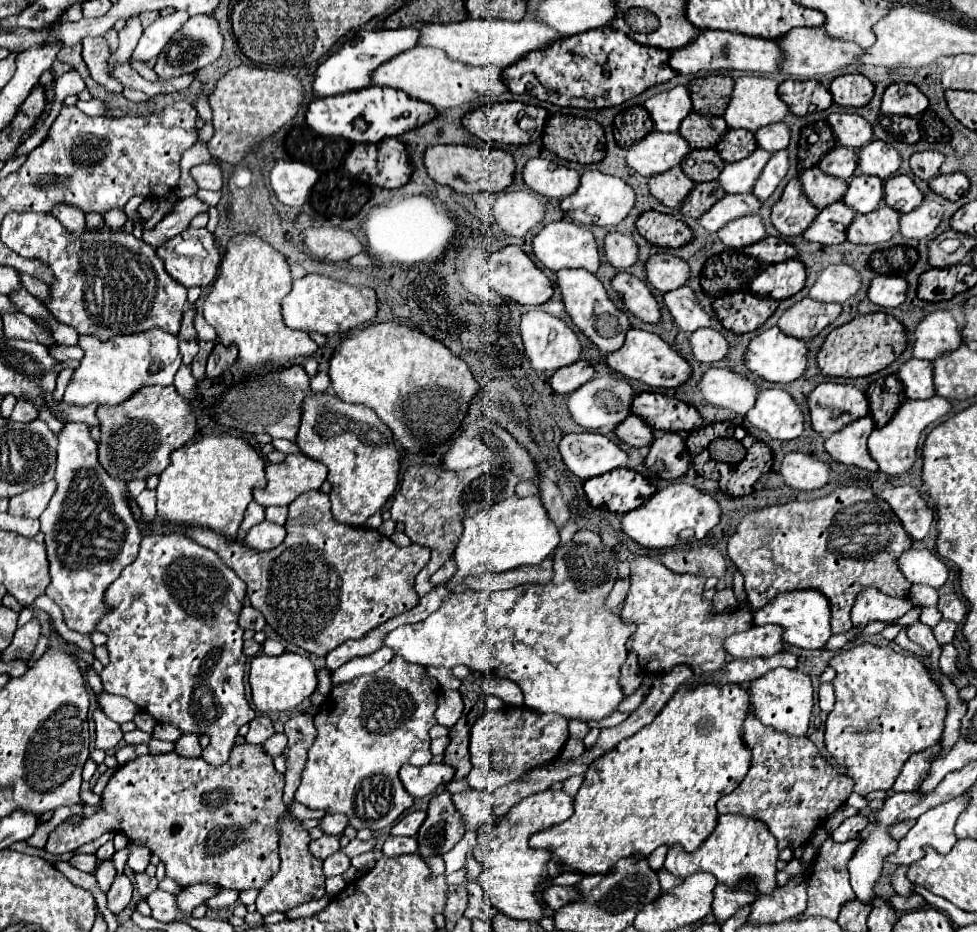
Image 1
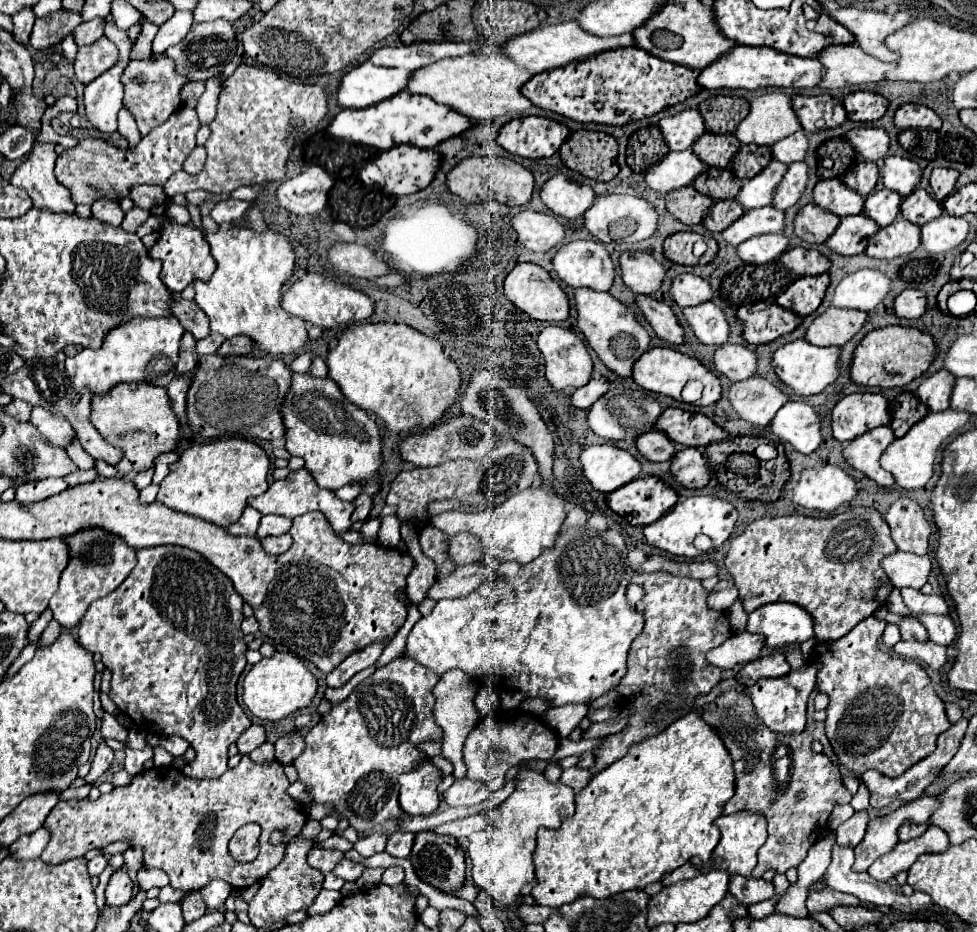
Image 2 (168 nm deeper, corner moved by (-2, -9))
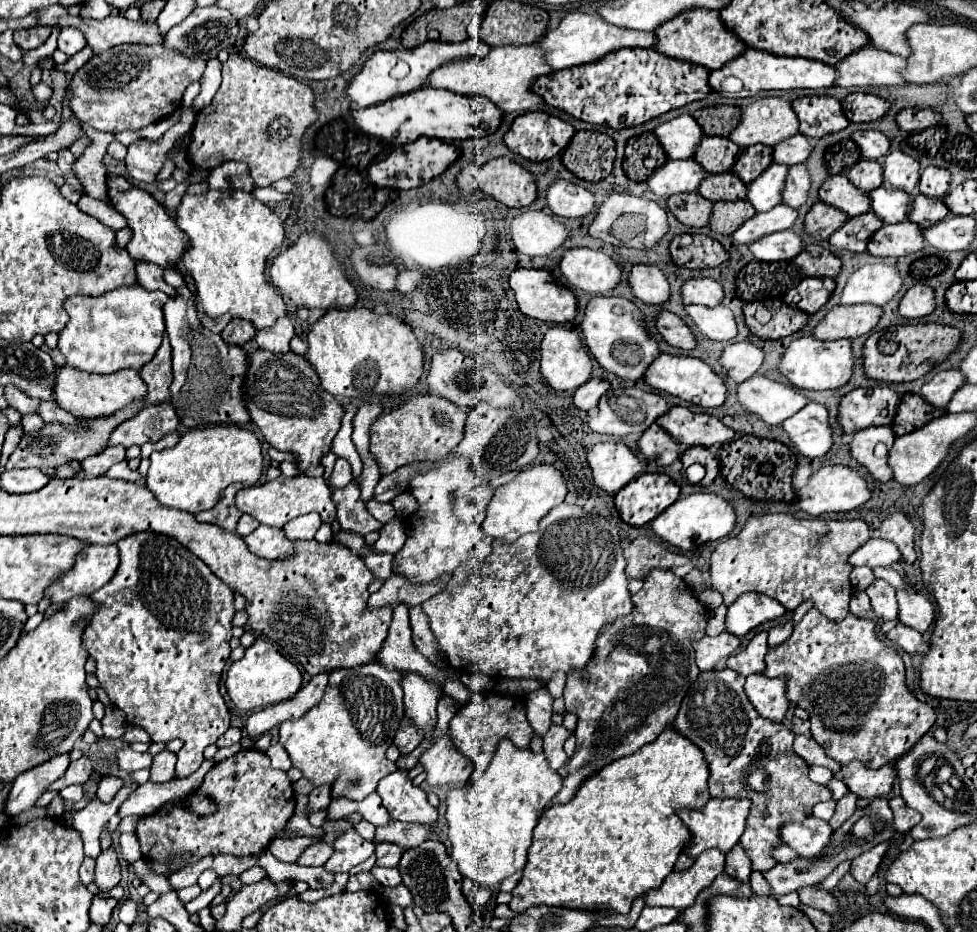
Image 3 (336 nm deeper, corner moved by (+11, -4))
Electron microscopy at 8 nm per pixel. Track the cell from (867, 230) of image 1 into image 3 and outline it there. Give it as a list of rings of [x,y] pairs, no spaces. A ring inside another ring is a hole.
[[[901,221],[877,229],[867,245],[867,251],[877,257],[901,257],[923,247],[923,235],[917,223]]]

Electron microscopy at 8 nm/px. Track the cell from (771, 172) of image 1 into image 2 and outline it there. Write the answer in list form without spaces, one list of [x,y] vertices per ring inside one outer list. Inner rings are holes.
[[[806,162],[790,164],[784,180],[780,182],[780,188],[776,190],[774,206],[778,210],[786,210],[786,208],[798,204],[798,200],[802,198],[802,194],[806,190],[806,182],[808,182],[808,166],[806,166]]]

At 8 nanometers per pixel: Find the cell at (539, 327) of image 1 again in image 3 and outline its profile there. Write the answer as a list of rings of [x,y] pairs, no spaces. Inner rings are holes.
[[[549,327],[541,341],[541,375],[555,391],[575,391],[591,377],[589,355],[577,333]]]

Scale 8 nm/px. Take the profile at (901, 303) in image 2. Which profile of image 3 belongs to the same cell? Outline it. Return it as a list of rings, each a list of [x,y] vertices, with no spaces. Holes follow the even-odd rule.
[[[913,285],[905,291],[905,295],[899,301],[899,313],[907,319],[919,319],[929,313],[933,313],[935,301],[933,291],[927,285]]]

